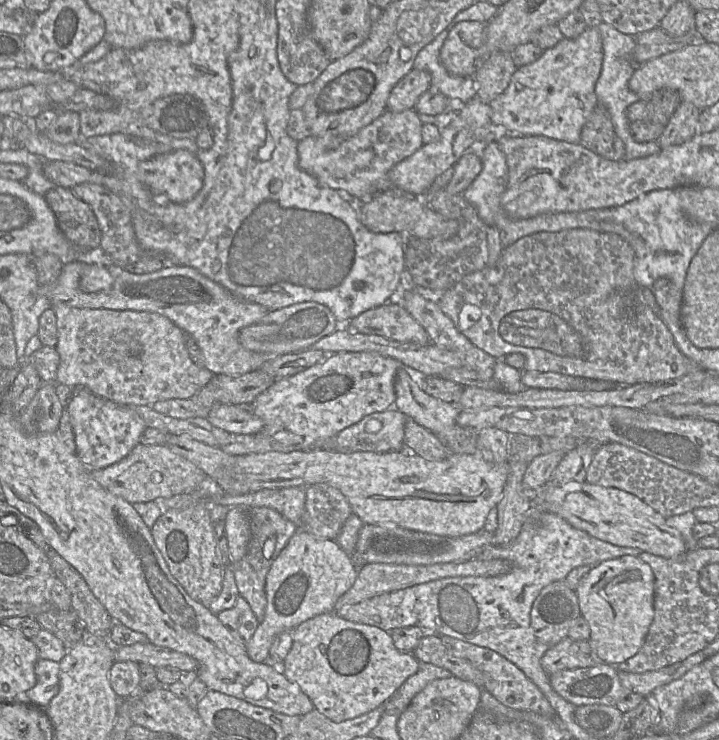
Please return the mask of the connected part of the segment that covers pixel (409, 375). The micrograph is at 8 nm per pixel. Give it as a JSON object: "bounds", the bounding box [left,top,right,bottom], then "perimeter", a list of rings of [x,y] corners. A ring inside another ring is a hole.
{"bounds":[393,367,478,454],"perimeter":[[[406,367],[400,368],[396,374],[394,388],[396,399],[393,408],[434,434],[447,449],[450,449],[450,452],[471,454],[478,451],[476,430],[463,428],[456,422],[461,411],[460,407],[439,400],[423,391],[419,386],[419,378],[415,371],[409,371]]]}

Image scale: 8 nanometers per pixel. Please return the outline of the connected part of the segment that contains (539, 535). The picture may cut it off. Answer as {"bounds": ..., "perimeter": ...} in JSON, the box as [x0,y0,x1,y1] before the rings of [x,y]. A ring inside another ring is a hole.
{"bounds":[335,507,642,698],"perimeter":[[[530,507],[522,528],[517,537],[505,546],[489,544],[480,550],[473,559],[491,560],[505,559],[513,564],[513,568],[500,576],[453,576],[432,580],[407,588],[387,592],[335,610],[337,614],[348,621],[377,626],[387,632],[395,628],[416,626],[425,634],[450,636],[477,646],[489,648],[515,664],[524,674],[549,698],[552,686],[549,677],[542,668],[541,658],[549,646],[540,643],[531,627],[531,608],[541,590],[548,584],[564,580],[571,570],[588,566],[590,568],[600,563],[630,555],[638,557],[642,551],[638,548],[616,546],[599,540],[588,533],[577,530],[560,516]]]}

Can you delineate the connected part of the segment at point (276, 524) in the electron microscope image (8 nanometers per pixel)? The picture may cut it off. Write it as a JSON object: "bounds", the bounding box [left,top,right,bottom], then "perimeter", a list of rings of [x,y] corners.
{"bounds":[245,507,297,582],"perimeter":[[[269,507],[250,508],[248,516],[250,542],[245,558],[259,580],[266,582],[273,561],[296,532],[297,525]]]}

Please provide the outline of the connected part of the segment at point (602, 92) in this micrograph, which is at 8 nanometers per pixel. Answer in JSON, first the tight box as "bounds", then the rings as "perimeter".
{"bounds":[595,23,660,161],"perimeter":[[[606,23],[599,24],[597,29],[601,35],[603,48],[601,73],[595,86],[598,105],[603,106],[608,110],[614,130],[624,144],[625,153],[623,160],[629,161],[654,155],[660,151],[657,141],[644,143],[635,141],[630,132],[629,125],[631,122],[626,116],[628,107],[640,100],[640,98],[629,88],[629,80],[637,68],[637,65],[631,59],[636,37],[623,34]]]}

